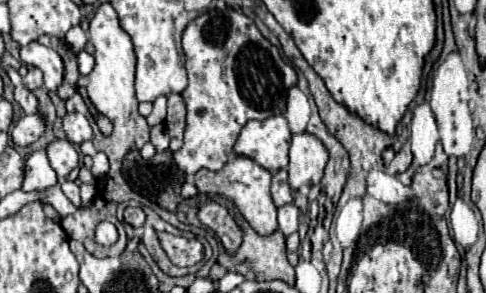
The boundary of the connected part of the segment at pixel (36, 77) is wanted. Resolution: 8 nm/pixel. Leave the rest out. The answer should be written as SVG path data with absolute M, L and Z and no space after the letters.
M30 66L28 68L28 73L23 77L23 83L28 90L34 90L34 88L40 88L43 86L43 73L38 70L38 68L34 68L34 66Z

